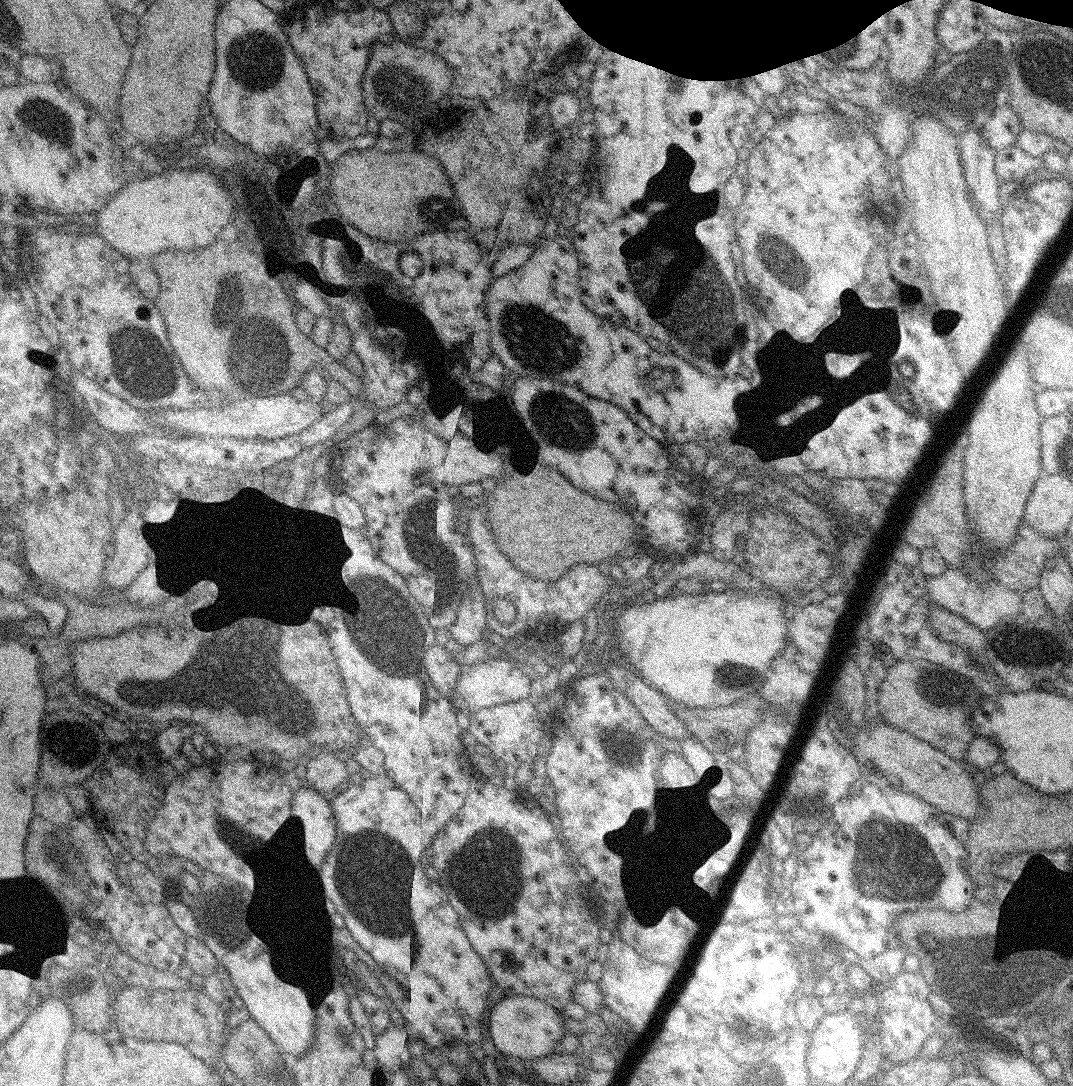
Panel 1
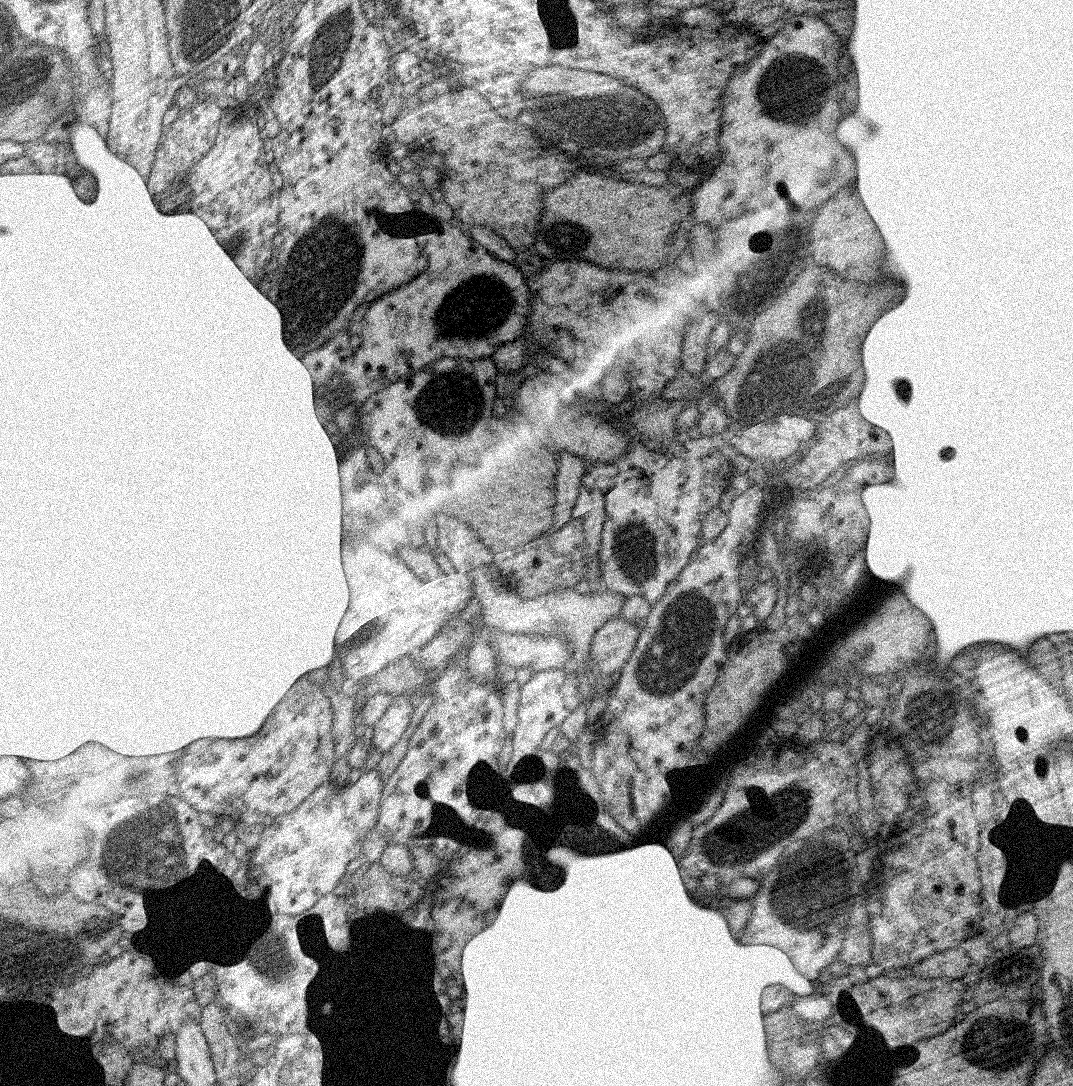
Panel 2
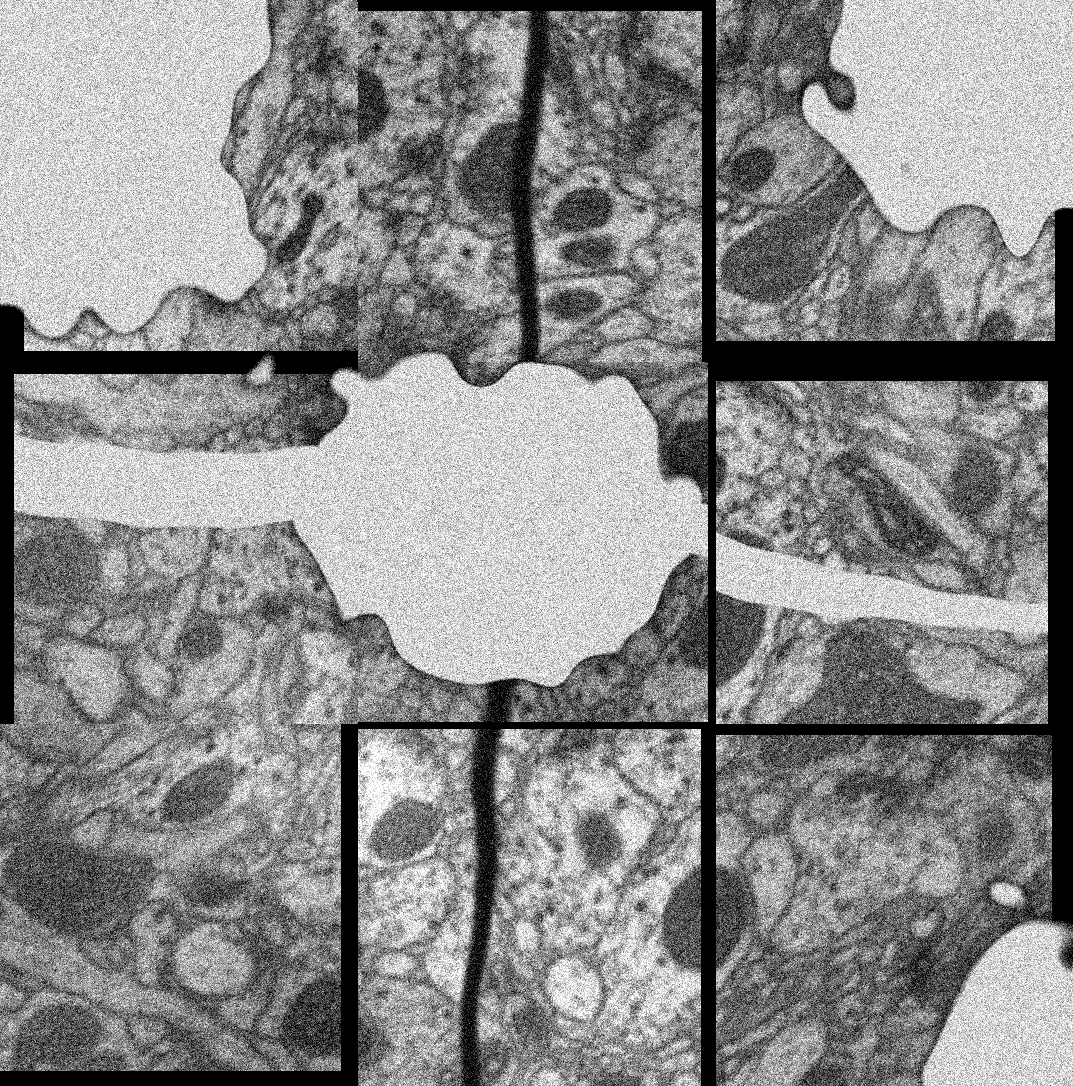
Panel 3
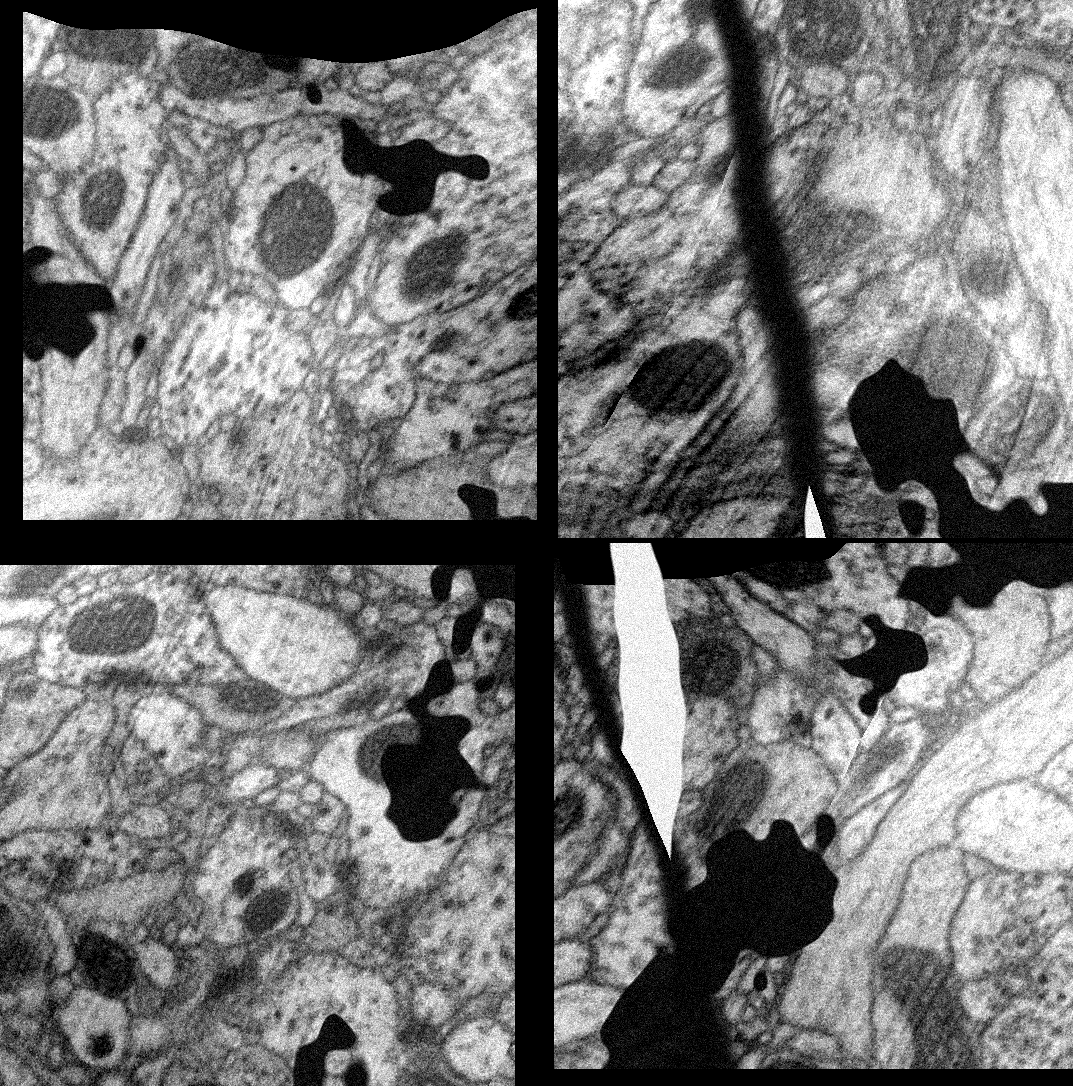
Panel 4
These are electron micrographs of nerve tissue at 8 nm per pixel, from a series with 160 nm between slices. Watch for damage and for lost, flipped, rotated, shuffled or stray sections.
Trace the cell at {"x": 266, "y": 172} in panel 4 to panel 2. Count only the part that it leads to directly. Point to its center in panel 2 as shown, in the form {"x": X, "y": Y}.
{"x": 226, "y": 241}

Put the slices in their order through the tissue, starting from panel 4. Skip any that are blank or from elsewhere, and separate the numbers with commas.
4, 3, 1, 2

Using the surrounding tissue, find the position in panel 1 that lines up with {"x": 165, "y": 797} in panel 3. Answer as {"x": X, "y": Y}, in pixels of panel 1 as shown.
{"x": 937, "y": 870}

